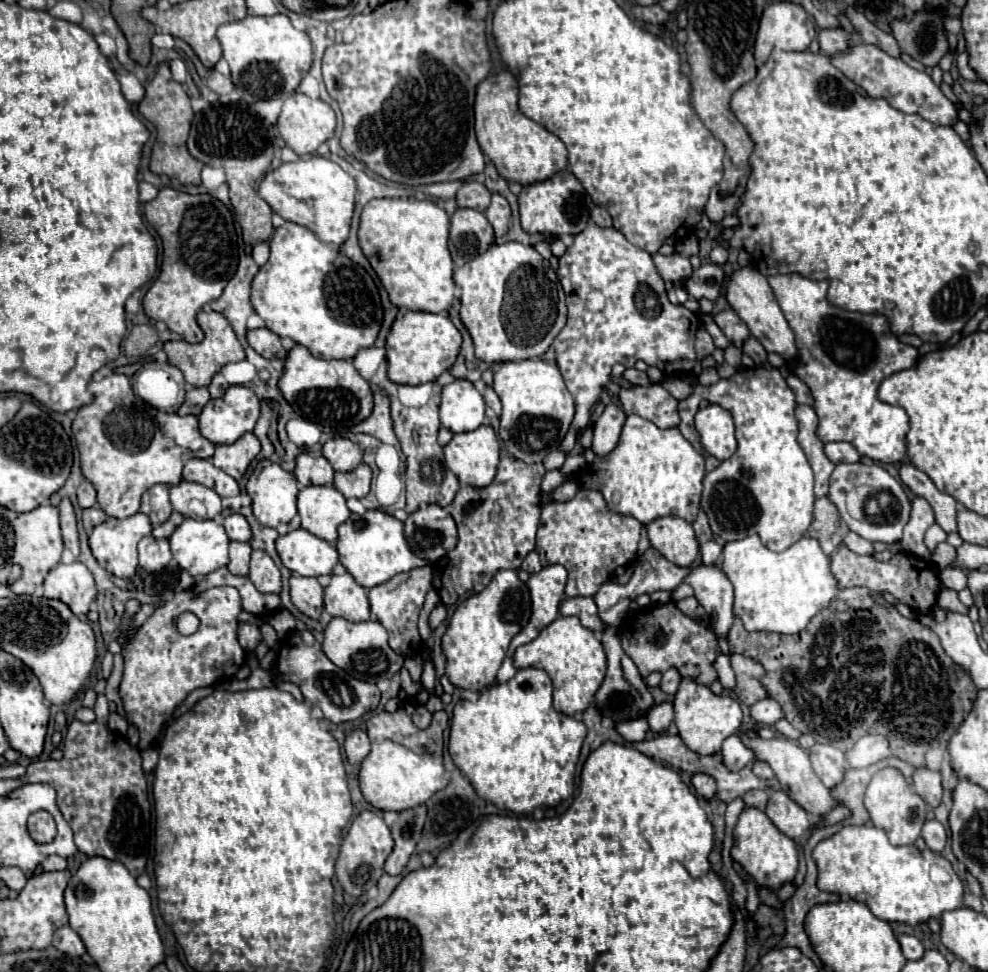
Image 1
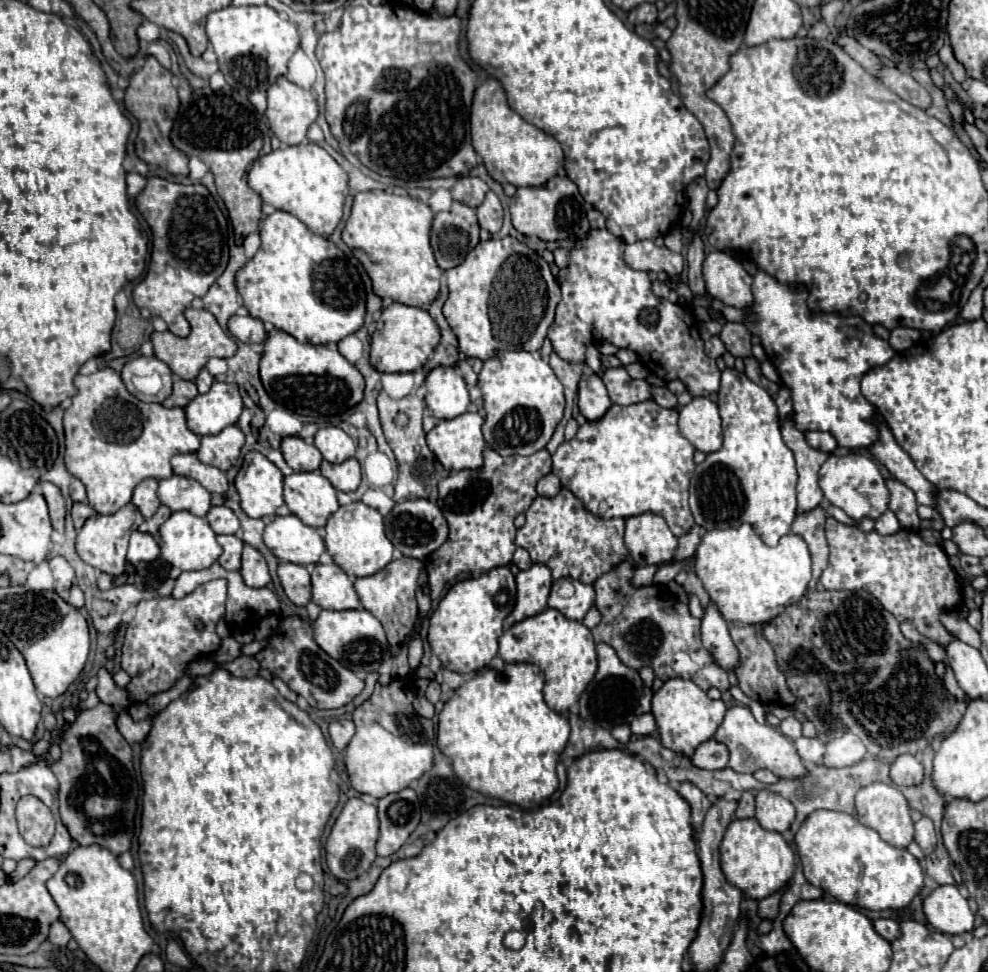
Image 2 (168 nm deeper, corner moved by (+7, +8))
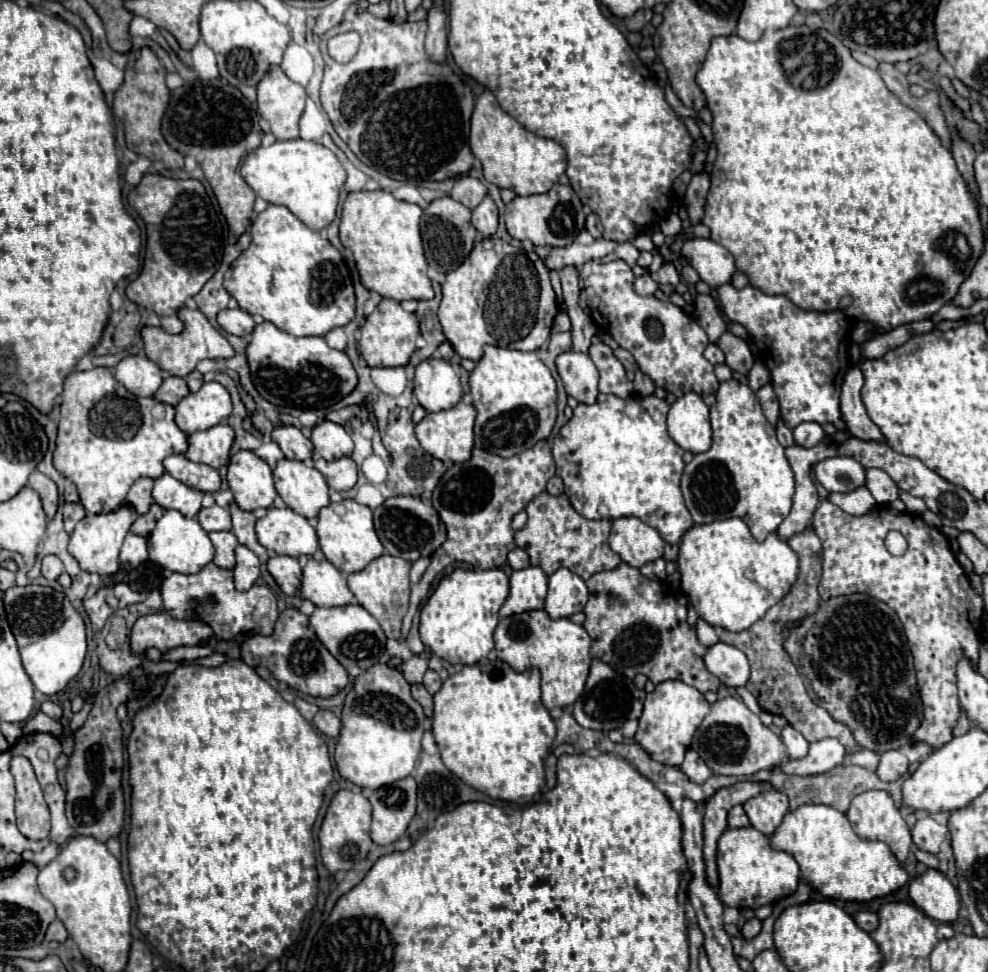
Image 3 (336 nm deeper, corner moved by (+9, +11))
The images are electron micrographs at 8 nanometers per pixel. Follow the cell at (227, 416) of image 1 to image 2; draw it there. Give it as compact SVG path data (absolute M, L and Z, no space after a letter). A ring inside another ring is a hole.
M214 382L206 394L198 394L186 408L186 424L196 436L218 434L226 426L236 424L242 414L242 398L238 386Z

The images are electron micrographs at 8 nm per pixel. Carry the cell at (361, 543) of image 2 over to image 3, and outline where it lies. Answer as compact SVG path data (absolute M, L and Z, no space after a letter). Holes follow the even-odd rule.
M344 499L340 503L330 503L324 507L318 515L318 527L316 527L318 539L320 539L320 549L326 555L326 559L344 571L344 575L356 573L366 569L374 559L384 555L384 547L374 531L374 521L372 521L372 511L370 507L364 507L356 503L354 499Z

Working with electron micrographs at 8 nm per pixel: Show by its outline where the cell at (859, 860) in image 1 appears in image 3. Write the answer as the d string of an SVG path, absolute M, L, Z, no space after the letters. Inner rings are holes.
M802 805L796 811L788 811L780 829L774 831L770 841L772 841L774 849L794 855L796 863L800 865L802 877L828 899L840 899L840 897L844 901L882 899L894 891L898 891L900 887L904 887L910 879L908 871L900 865L900 861L896 859L896 855L890 851L890 847L886 843L868 841L868 839L858 837L852 831L852 825L850 825L846 813L842 813L834 807L828 807L828 805Z

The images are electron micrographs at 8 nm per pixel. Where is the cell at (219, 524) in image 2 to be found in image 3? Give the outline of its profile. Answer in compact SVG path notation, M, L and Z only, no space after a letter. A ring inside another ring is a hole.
M212 505L208 509L202 509L198 513L198 521L200 525L210 533L210 531L230 531L232 521L230 521L230 513L228 509L222 509L218 505Z

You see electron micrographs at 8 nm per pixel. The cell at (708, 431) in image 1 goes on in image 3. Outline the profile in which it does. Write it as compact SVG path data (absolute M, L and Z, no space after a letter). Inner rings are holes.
M696 393L682 395L668 411L668 433L686 451L704 453L712 447L710 411Z

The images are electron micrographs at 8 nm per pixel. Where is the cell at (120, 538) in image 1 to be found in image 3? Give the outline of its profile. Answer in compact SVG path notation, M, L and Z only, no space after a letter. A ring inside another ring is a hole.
M122 505L120 509L112 511L112 513L88 513L74 529L74 533L70 535L70 543L68 543L68 551L74 555L74 559L80 563L80 567L88 573L98 573L98 575L112 575L118 571L120 567L120 547L124 537L130 531L130 525L138 519L136 511L132 511L128 505Z

